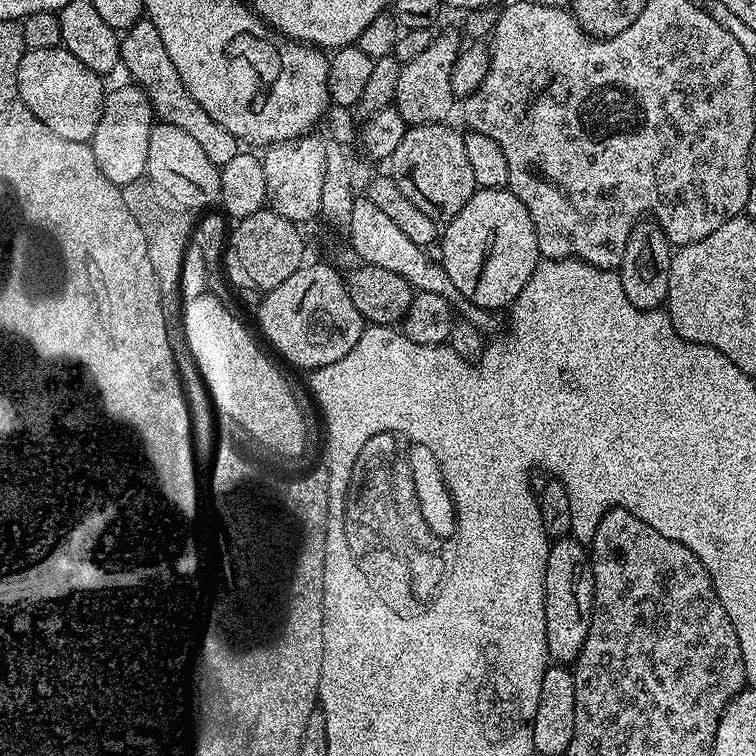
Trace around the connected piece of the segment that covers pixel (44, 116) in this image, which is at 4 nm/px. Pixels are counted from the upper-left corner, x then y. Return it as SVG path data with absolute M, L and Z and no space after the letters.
M62 46L50 49L26 50L16 68L18 94L26 106L58 138L70 138L70 142L89 143L98 130L98 118L104 109L105 81L94 70L82 66L74 54Z

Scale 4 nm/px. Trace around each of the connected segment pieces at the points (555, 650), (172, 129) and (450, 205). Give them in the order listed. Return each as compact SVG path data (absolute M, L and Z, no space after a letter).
M560 538L548 549L546 558L546 646L549 657L557 664L571 665L580 657L592 621L592 561L590 552L581 541Z
M163 122L153 123L146 176L162 191L170 194L170 198L174 198L174 202L181 208L207 209L220 199L220 168L214 162L210 162L210 158L206 158L197 140L190 138L186 130L178 130L178 126L170 126Z
M418 124L409 127L398 150L394 150L390 161L390 175L398 182L398 190L437 222L447 222L470 202L478 187L470 158L466 158L464 136L443 124Z

